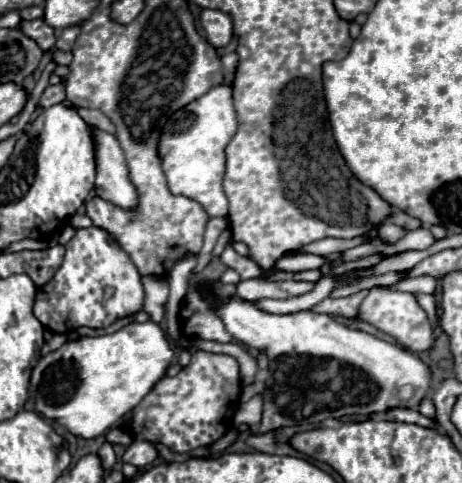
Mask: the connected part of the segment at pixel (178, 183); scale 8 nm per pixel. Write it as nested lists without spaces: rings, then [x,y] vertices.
[[[218,85],[206,95],[198,97],[186,109],[174,113],[162,129],[160,137],[160,159],[168,179],[168,187],[174,195],[184,195],[198,201],[210,217],[226,217],[228,199],[222,189],[224,177],[224,147],[238,129],[238,115],[232,103],[232,89]]]

